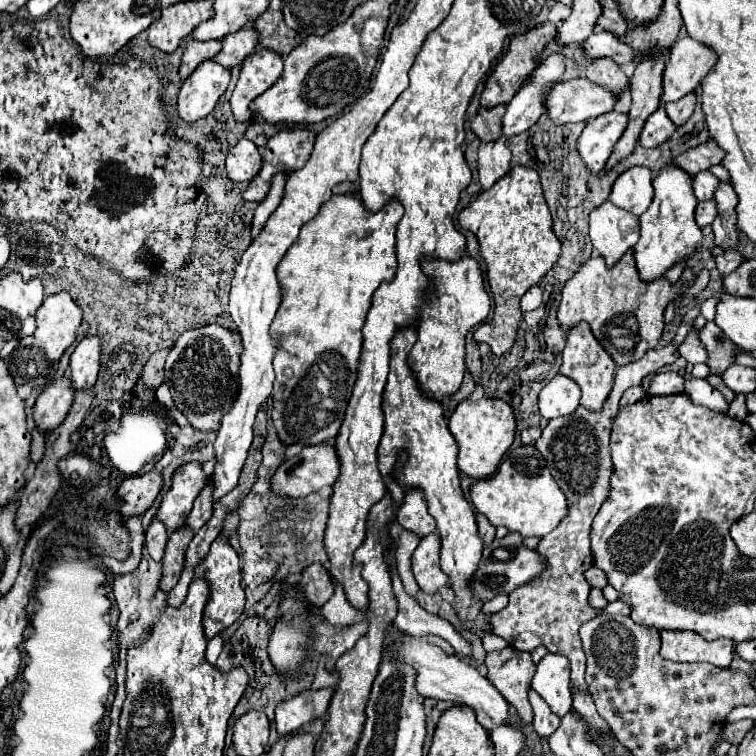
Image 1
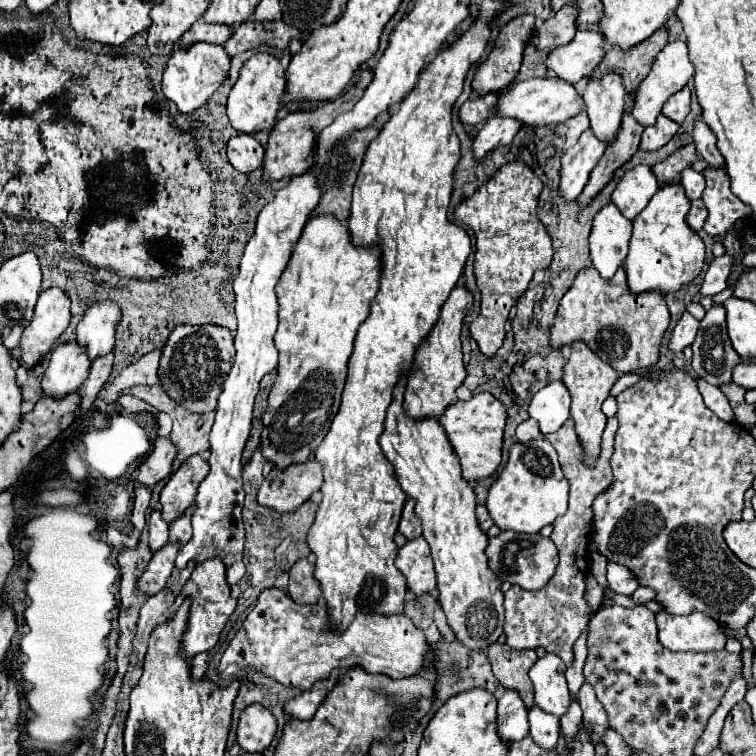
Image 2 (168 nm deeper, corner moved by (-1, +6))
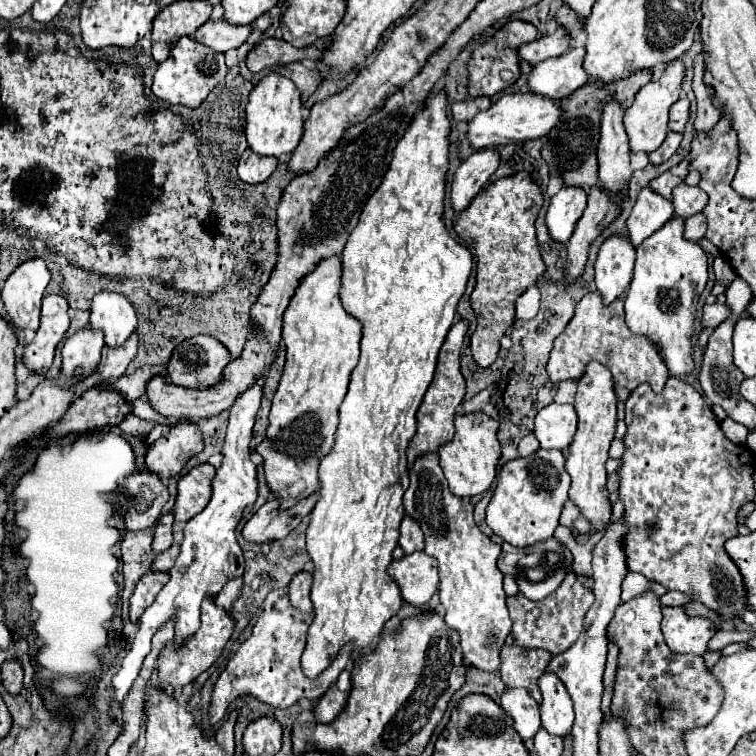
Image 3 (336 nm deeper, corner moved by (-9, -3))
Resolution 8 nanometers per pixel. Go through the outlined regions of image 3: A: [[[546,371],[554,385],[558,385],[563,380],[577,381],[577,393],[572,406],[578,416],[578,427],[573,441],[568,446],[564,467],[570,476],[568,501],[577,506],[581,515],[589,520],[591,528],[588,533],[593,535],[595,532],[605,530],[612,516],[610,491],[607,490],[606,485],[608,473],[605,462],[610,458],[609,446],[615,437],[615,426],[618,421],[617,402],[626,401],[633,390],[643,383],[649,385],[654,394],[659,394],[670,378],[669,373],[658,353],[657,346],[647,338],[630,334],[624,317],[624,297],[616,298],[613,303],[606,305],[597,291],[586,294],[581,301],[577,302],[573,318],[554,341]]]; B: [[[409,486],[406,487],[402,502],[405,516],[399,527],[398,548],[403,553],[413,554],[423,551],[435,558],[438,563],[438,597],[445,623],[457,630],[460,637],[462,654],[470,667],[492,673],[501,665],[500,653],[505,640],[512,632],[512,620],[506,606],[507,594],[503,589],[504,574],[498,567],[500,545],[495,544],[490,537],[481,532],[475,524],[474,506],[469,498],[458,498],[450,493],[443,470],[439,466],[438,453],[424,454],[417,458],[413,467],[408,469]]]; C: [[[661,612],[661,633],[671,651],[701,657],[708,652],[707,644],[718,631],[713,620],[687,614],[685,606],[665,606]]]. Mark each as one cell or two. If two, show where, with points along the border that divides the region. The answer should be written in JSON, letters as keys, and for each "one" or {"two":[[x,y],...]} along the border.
{"A":{"two":[[577,381],[585,367],[592,360],[598,361],[612,376],[613,392],[618,400]]},"B":{"two":[[405,515],[409,515],[421,530],[424,544],[422,550]]},"C":"one"}

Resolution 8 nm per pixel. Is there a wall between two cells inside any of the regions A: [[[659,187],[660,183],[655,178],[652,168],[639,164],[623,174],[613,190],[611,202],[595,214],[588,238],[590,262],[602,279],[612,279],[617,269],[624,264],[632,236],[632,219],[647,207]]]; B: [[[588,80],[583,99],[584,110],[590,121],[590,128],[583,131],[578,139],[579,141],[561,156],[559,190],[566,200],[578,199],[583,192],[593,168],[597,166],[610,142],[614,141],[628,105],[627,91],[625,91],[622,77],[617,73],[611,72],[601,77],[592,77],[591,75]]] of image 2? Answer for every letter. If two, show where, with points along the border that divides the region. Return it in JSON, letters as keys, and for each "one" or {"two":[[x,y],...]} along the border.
{"A":{"two":[[611,202],[621,212],[631,220]]},"B":{"two":[[590,128],[598,137],[609,142]]}}

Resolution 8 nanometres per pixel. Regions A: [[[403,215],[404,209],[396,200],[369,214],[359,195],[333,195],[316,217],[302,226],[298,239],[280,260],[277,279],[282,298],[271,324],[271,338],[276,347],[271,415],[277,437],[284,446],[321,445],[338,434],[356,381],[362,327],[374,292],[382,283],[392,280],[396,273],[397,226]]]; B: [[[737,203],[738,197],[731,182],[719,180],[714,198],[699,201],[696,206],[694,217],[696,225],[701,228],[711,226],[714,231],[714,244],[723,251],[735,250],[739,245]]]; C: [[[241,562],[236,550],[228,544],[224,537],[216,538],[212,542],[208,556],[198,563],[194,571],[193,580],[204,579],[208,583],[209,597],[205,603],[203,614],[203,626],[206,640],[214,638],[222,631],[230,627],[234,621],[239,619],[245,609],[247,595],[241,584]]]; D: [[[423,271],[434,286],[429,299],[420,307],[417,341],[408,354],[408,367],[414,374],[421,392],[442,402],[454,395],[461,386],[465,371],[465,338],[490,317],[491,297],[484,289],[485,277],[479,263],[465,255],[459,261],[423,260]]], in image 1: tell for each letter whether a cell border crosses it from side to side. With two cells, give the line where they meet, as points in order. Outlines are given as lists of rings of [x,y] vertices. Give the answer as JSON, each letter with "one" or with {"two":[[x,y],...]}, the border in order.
{"A":"one","B":{"two":[[714,198],[716,216],[711,225]]},"C":"one","D":"one"}

